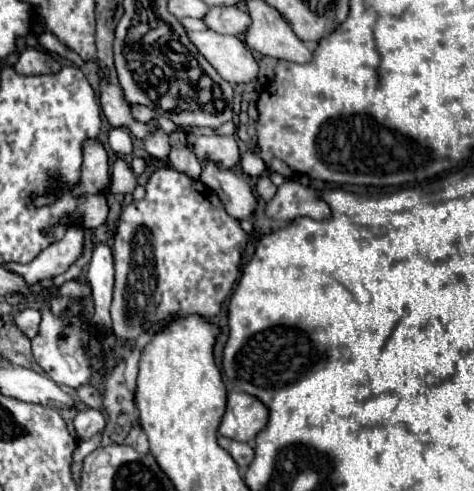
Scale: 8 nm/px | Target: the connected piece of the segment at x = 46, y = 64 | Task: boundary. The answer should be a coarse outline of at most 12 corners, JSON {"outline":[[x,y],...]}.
{"outline":[[33,47],[23,49],[15,71],[23,75],[57,73],[61,63]]}

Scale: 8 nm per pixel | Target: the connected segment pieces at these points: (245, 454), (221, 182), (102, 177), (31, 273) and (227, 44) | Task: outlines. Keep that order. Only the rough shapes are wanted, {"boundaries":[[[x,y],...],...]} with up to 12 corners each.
{"boundaries":[[[219,437],[219,445],[231,453],[241,475],[251,465],[255,451],[241,441]],[[205,163],[201,181],[237,221],[253,217],[257,197],[245,179]],[[83,141],[83,173],[75,193],[101,193],[109,181],[107,151]],[[71,225],[27,265],[7,263],[29,285],[65,273],[81,255],[85,235]],[[211,29],[189,39],[225,81],[257,79],[243,39]]]}

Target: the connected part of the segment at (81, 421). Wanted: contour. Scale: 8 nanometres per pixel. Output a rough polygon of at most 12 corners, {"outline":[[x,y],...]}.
{"outline":[[99,409],[79,411],[75,429],[79,439],[101,433],[107,415]]}

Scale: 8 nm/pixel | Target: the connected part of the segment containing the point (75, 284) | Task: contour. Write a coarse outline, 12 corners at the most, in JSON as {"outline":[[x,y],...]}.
{"outline":[[67,281],[57,289],[59,295],[83,299],[89,285]]}

